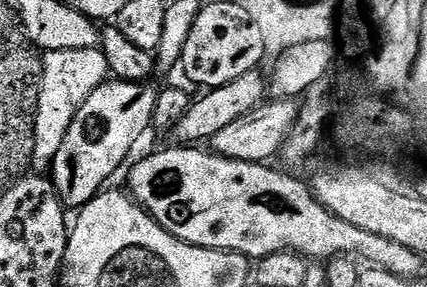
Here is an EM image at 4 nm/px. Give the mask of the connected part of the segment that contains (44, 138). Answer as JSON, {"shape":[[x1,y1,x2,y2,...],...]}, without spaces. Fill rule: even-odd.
{"shape":[[101,48,48,50,42,54,42,85,38,87,38,111,34,114,36,148,32,166,35,171,46,172,51,169,51,160,56,156,60,144,64,144,72,116,76,116,80,104,92,96,94,89,110,77,108,60,104,60]]}

